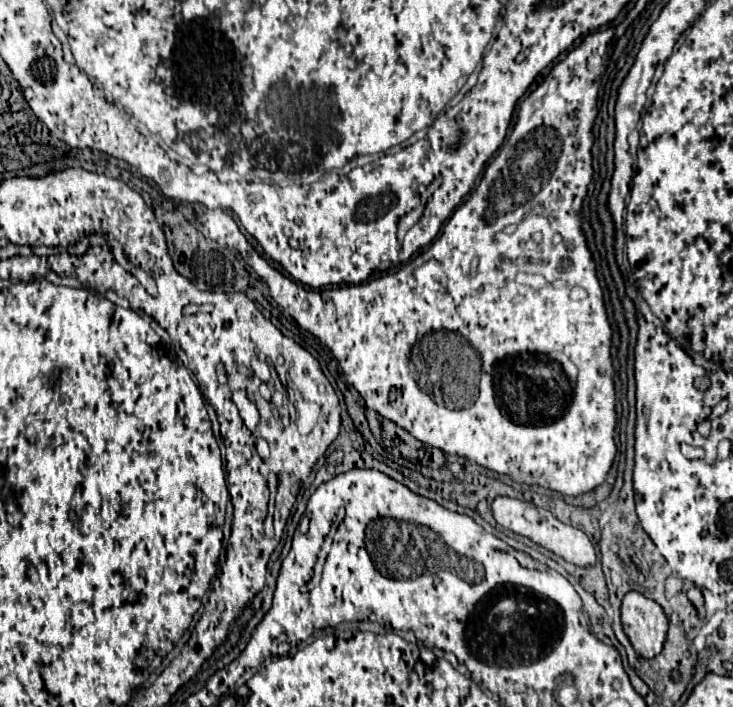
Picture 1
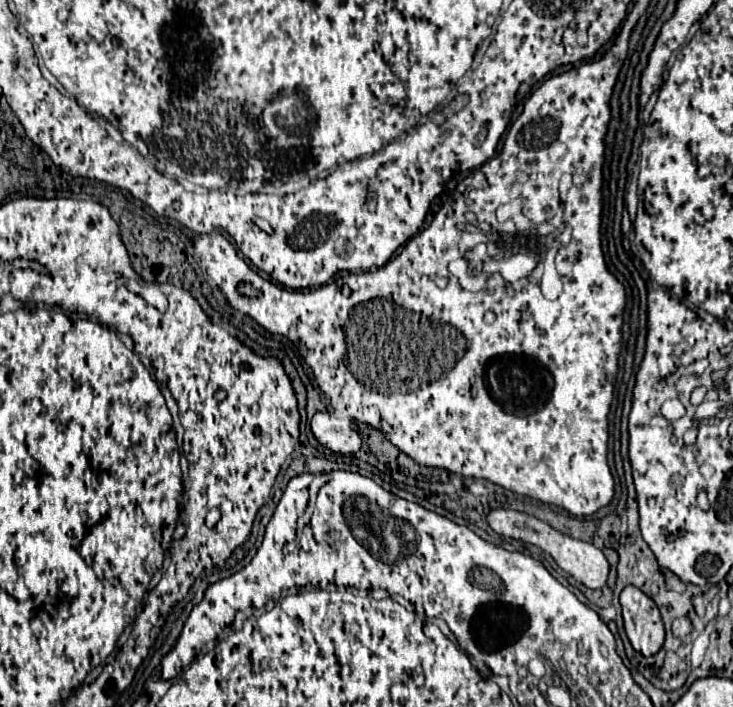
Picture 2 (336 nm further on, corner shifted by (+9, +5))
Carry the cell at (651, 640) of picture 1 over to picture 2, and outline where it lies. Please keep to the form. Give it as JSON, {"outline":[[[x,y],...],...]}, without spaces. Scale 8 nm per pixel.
{"outline":[[[627,586],[621,592],[621,606],[625,632],[633,648],[643,656],[657,654],[665,640],[665,628],[657,604],[639,588]]]}

